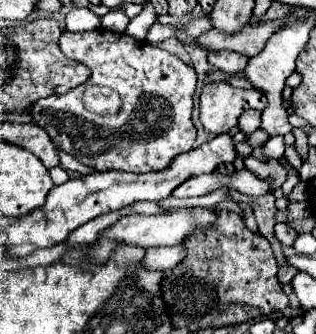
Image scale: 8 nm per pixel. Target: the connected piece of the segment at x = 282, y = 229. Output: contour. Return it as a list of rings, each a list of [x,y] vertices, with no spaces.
[[[275,224],[275,238],[283,246],[293,246],[293,240],[297,238],[297,232],[289,224]]]

